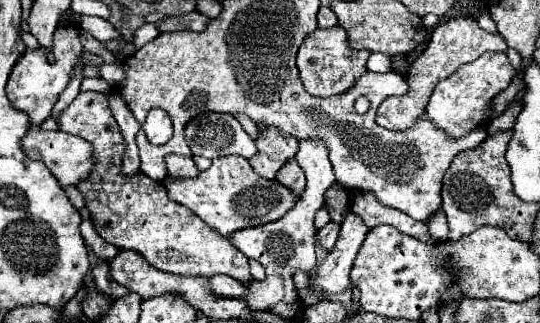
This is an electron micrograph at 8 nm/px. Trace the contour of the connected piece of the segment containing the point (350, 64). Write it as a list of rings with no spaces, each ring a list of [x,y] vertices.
[[[341,26],[317,28],[313,34],[309,34],[303,40],[303,46],[299,48],[297,68],[303,86],[311,96],[335,96],[347,92],[357,82],[357,78],[361,78],[367,72],[365,64],[369,56],[371,56],[369,50],[351,48],[347,40],[347,32]]]

